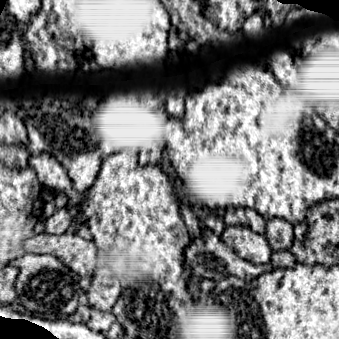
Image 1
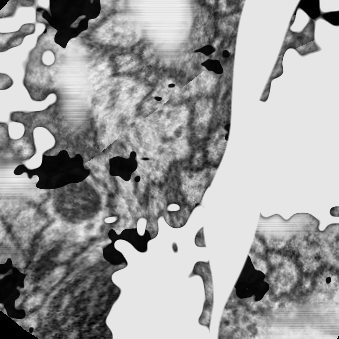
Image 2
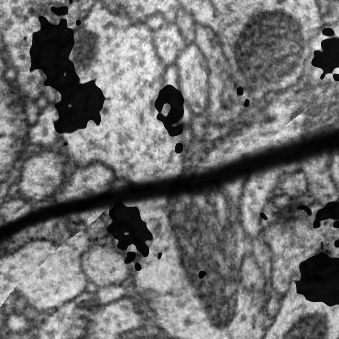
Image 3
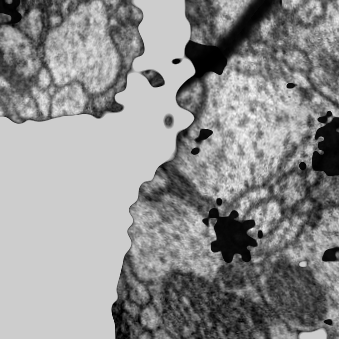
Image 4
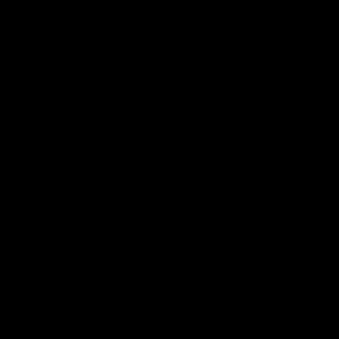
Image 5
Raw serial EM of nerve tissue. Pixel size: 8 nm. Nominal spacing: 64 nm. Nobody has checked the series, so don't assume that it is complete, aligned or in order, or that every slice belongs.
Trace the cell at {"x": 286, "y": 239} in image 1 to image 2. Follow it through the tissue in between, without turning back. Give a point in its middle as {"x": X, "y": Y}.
{"x": 283, "y": 275}

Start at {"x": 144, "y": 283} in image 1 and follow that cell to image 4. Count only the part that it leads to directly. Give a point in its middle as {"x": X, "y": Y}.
{"x": 198, "y": 287}

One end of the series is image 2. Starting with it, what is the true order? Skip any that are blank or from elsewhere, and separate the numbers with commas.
2, 4, 3, 1

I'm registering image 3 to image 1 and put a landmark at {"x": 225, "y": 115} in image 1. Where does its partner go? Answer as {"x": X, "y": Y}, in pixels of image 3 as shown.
{"x": 123, "y": 151}

